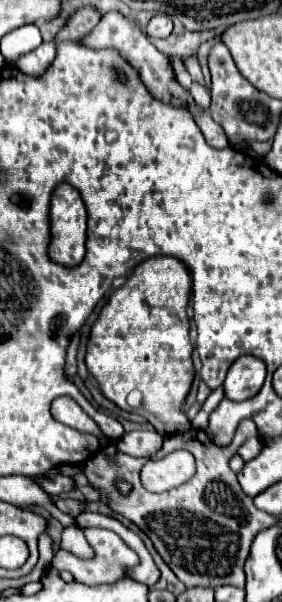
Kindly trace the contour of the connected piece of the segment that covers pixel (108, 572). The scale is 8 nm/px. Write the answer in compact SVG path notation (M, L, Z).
M87 528L85 530L85 538L87 542L91 544L91 548L95 550L95 558L93 560L81 560L81 558L75 558L73 554L65 552L65 550L59 550L57 552L57 570L63 572L63 570L69 570L75 578L75 582L81 582L81 584L87 584L87 586L99 586L99 584L111 584L111 582L117 582L119 578L125 576L125 568L133 568L139 564L139 556L123 542L119 540L119 536L111 530L105 530L105 528Z

